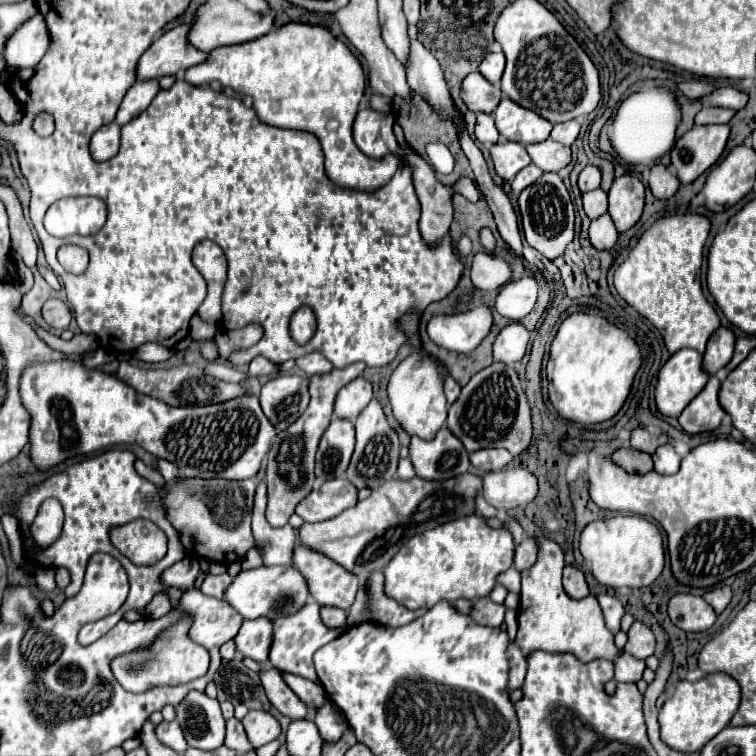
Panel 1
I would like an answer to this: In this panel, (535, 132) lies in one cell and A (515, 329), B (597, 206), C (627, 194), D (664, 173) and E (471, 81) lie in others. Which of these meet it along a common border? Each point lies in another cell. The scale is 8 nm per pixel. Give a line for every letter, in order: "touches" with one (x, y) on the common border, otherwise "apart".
A: apart
B: apart
C: apart
D: apart
E: touches (497, 104)

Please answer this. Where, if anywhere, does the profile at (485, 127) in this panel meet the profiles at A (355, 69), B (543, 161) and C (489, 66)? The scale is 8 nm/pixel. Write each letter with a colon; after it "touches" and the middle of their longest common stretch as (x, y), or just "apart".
A: apart
B: apart
C: apart

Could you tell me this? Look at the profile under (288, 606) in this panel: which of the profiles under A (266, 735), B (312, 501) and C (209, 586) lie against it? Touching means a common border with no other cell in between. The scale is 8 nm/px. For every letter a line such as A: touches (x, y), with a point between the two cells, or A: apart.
A: apart
B: apart
C: touches (225, 588)

